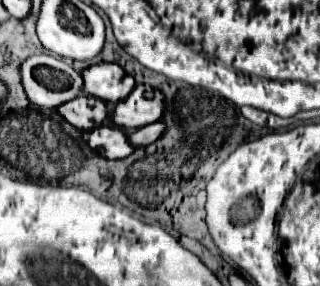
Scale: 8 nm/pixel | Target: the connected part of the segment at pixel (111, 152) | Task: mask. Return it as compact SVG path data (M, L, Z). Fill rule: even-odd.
M110 124L94 128L92 132L86 132L84 138L94 152L110 160L126 158L130 156L130 152L134 152L134 146L130 144L130 140L126 140L126 132Z

